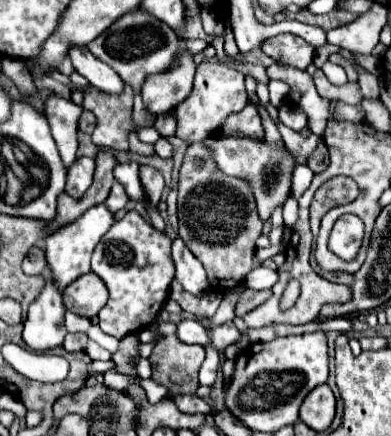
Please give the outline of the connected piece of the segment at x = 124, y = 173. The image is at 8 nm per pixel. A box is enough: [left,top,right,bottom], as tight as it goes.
[113,162,145,202]

